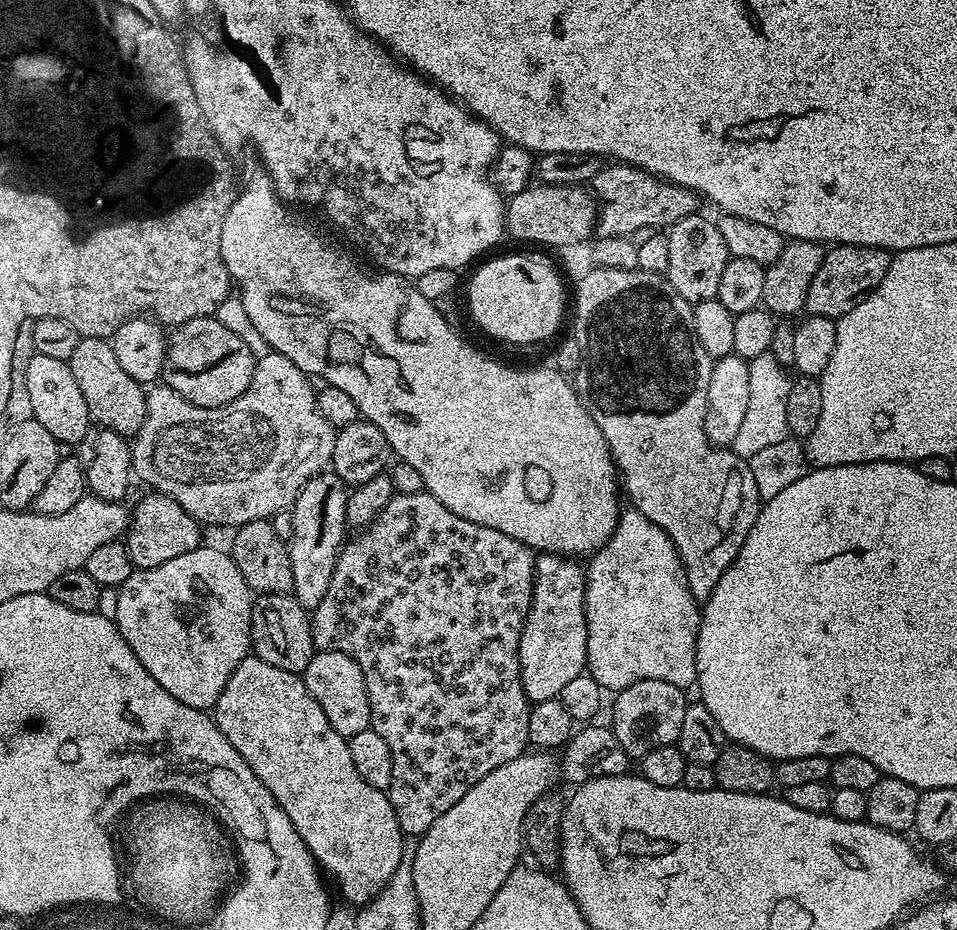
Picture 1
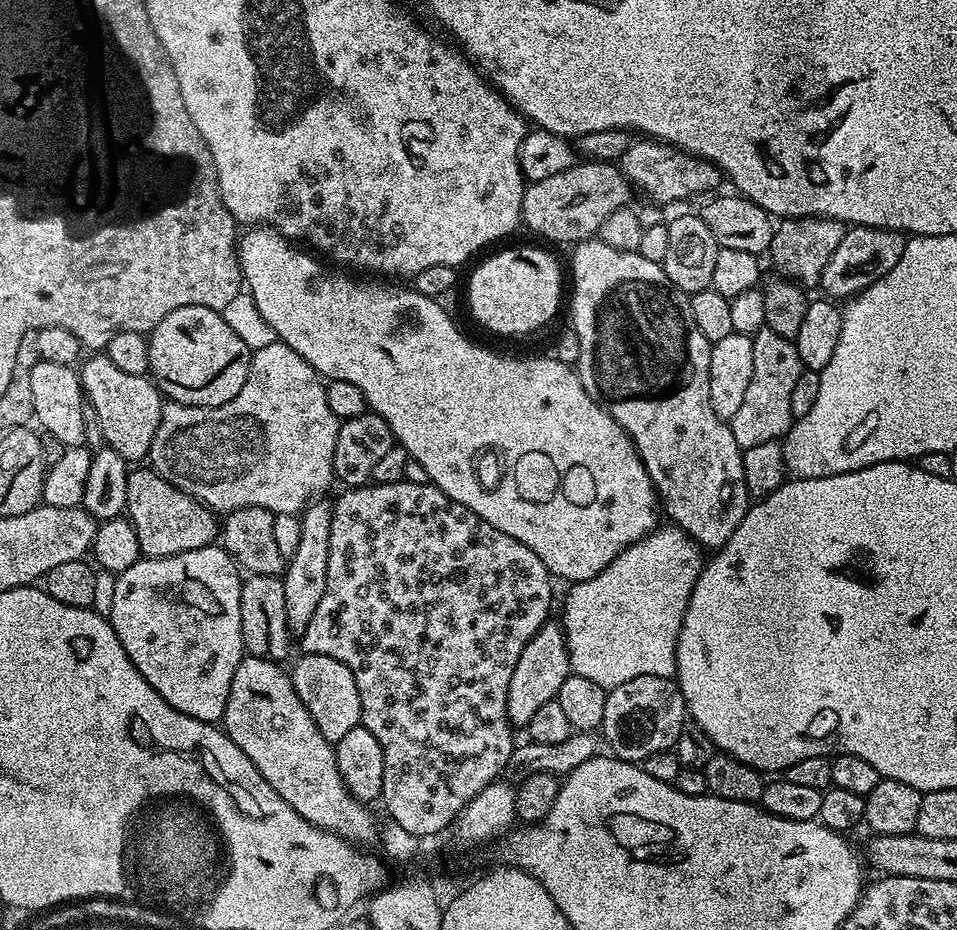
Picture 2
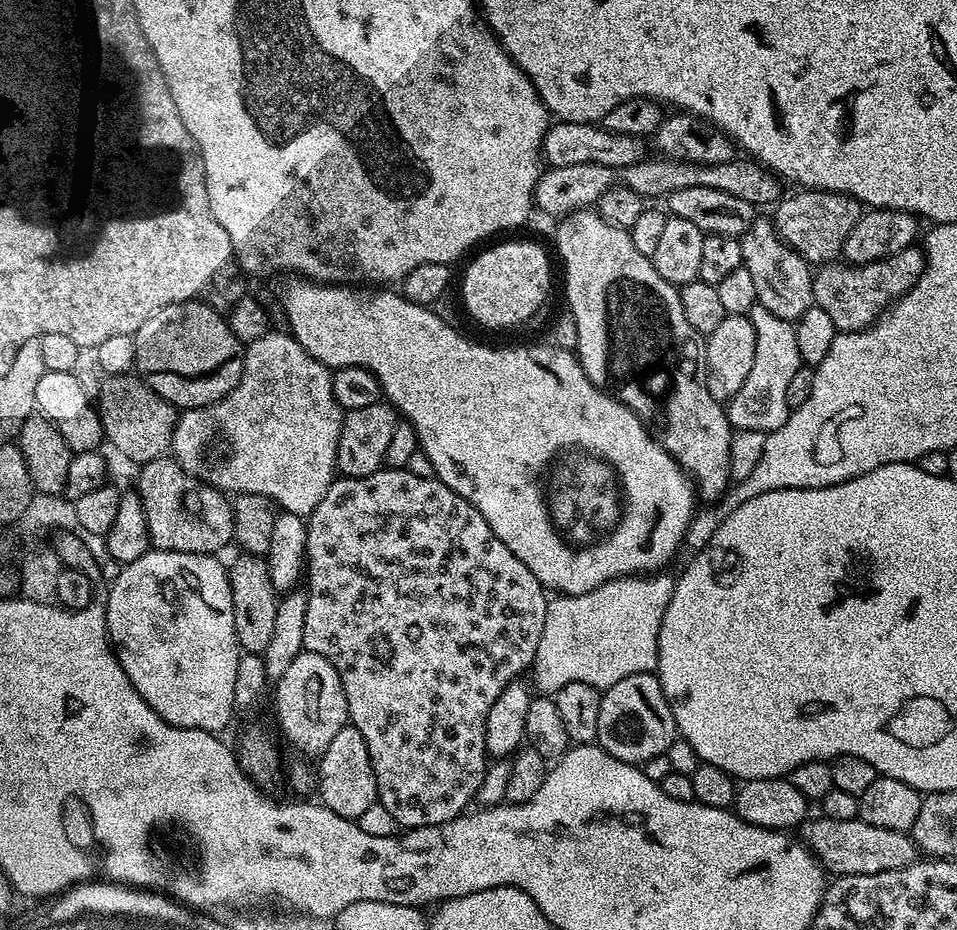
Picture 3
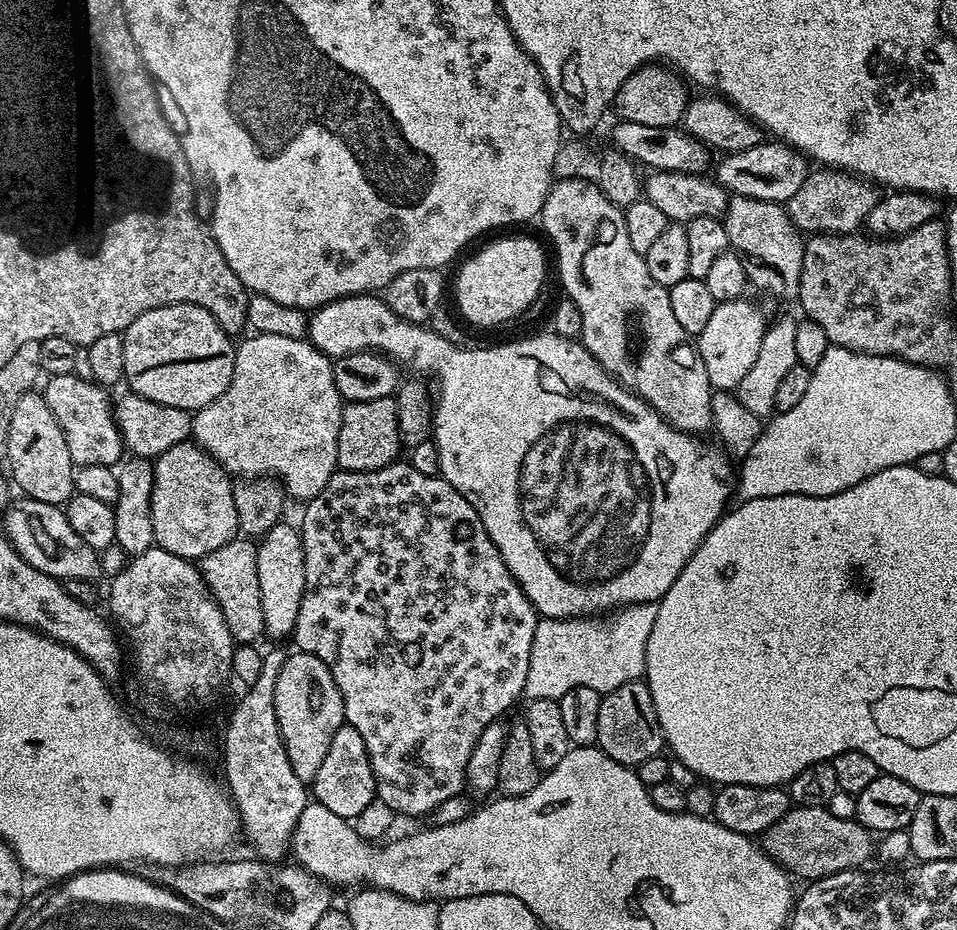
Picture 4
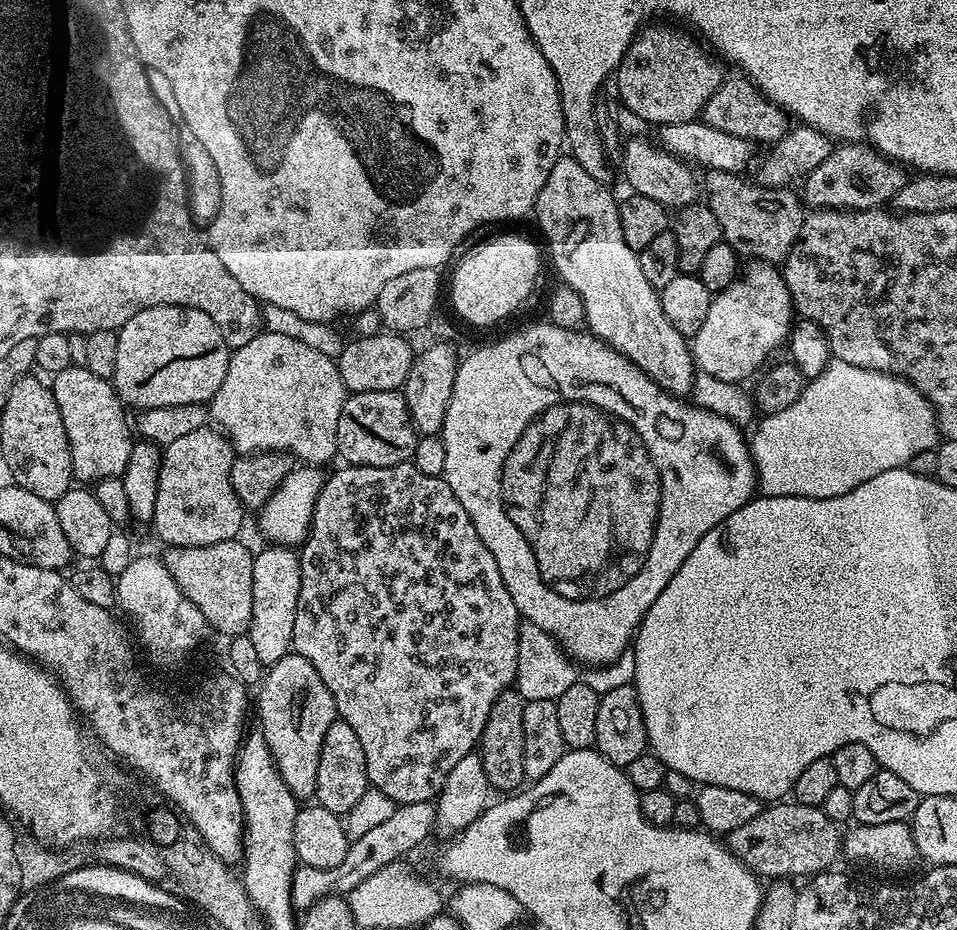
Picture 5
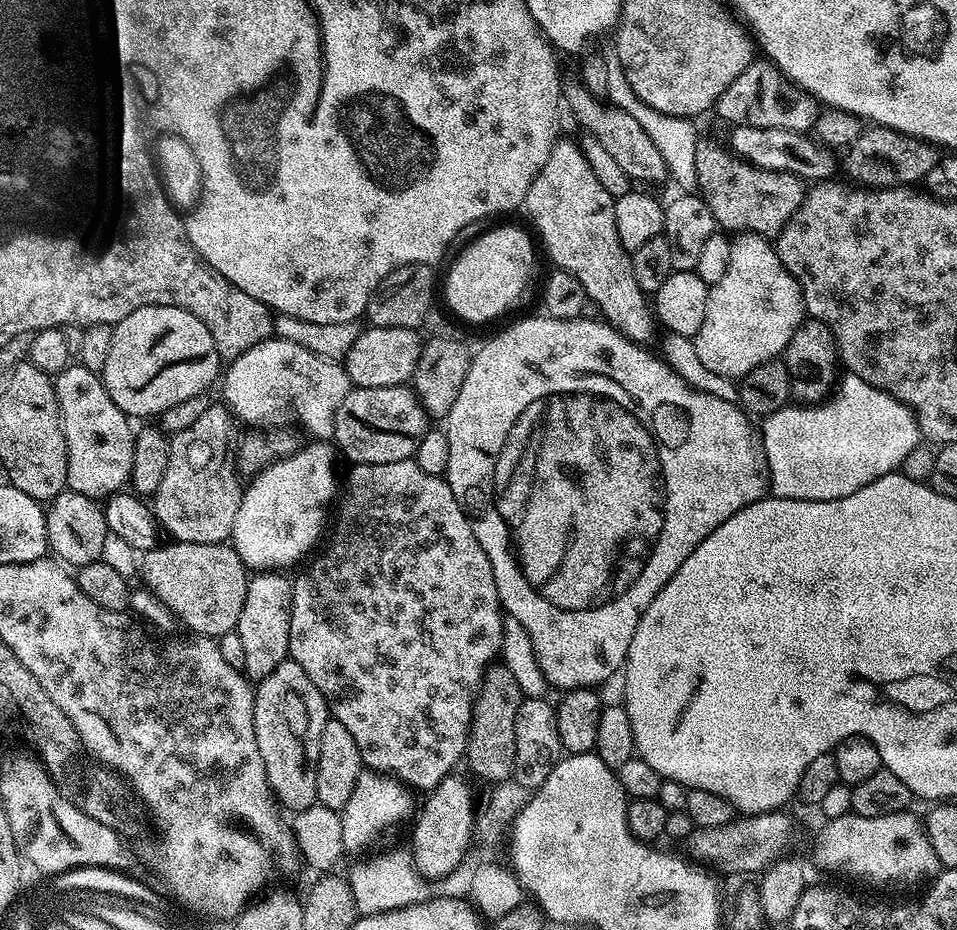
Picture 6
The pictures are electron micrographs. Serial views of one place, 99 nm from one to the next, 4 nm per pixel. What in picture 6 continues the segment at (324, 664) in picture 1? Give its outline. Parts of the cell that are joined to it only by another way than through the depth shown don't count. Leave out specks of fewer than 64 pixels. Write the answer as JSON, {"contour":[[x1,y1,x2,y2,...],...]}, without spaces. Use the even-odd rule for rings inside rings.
{"contour":[[287,658,264,680,255,685,254,691,254,738,258,742,258,754,262,754,262,766,266,766,266,778,272,787,272,795,289,813,306,810,316,803,318,790,318,758,322,746,322,730,330,718,328,702,322,690,310,682,306,670,298,662]]}

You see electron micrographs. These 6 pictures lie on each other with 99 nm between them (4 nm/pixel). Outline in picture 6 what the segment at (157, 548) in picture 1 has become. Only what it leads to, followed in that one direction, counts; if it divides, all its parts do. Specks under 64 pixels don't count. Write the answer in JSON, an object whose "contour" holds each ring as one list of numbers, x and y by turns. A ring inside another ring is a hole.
{"contour":[[213,402,198,422,171,437,170,463,150,507,156,523,167,535,168,532,172,535,169,537,173,541,181,544,231,541,242,495,242,477,236,470,236,451,242,439,239,426,237,417,223,403]]}

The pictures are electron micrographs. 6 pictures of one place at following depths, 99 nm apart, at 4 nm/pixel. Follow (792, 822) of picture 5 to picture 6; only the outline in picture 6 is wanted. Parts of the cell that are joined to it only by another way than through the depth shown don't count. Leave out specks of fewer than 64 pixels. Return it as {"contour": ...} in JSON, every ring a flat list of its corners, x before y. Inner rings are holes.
{"contour":[[784,810,757,812,734,818,726,822,726,826,693,827,688,836,687,855,697,865,713,873,725,872,728,876,744,876,747,872,763,873,768,865,780,859,792,836,792,820,786,813]]}

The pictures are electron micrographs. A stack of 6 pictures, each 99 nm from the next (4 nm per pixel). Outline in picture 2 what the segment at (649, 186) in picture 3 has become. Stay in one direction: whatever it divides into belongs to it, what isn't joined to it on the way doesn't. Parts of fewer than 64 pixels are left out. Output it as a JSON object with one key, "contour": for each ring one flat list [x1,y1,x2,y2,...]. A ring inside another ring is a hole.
{"contour":[[581,161,553,177,528,184,524,189,521,221,552,242,576,244,597,235,602,222,634,197,633,185,611,161]]}

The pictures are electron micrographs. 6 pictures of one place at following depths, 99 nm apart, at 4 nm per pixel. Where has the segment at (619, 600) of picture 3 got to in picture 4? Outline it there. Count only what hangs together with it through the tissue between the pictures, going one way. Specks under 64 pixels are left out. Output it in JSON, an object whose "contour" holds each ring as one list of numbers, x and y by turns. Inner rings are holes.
{"contour":[[639,604,613,611,607,618,537,619,534,640,530,642,530,666,526,674,524,696,528,700,550,698,559,701,562,694,566,694,566,690,574,690,574,686,590,686,590,690,598,690,603,694,631,680,641,679,645,668,646,642,655,618,656,604]]}

